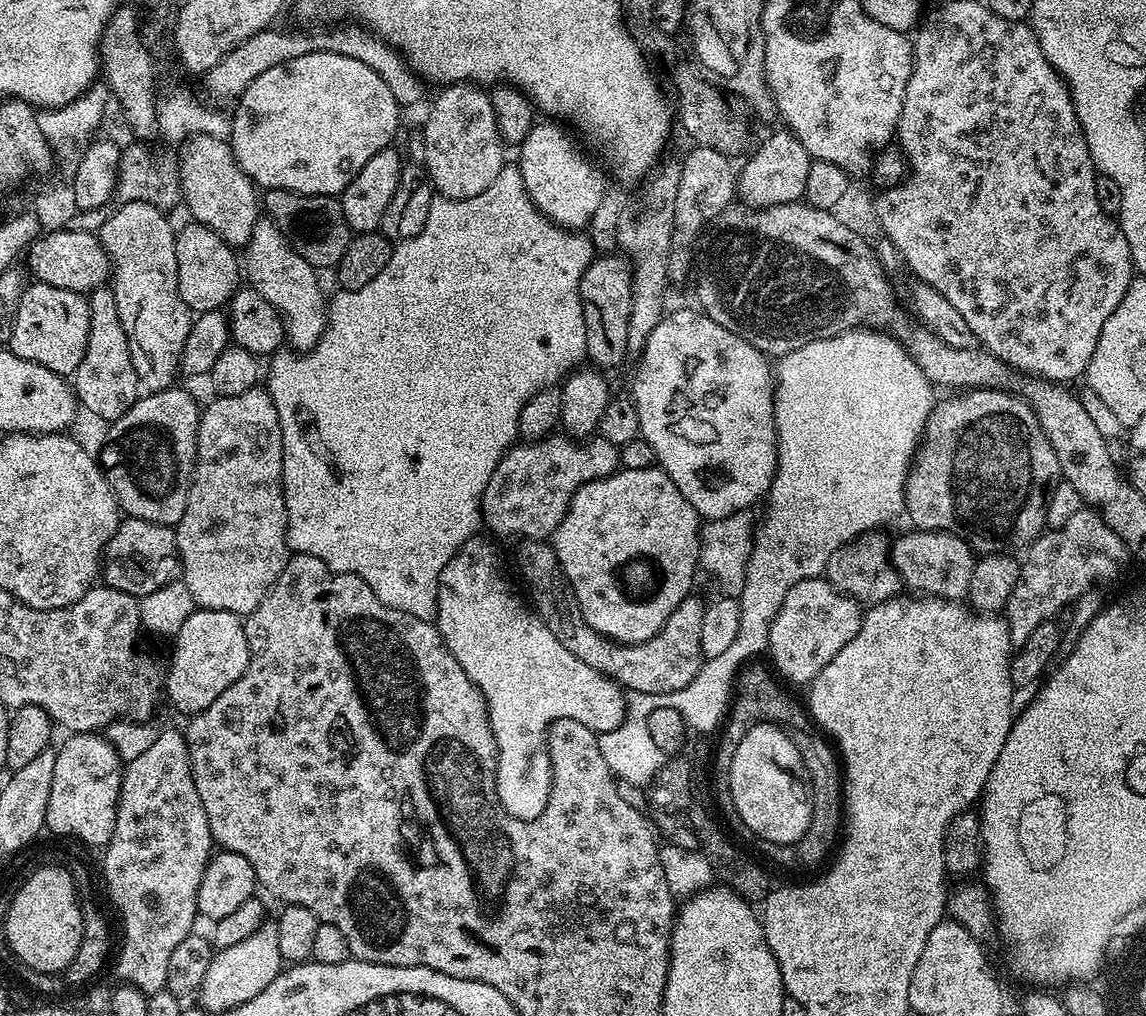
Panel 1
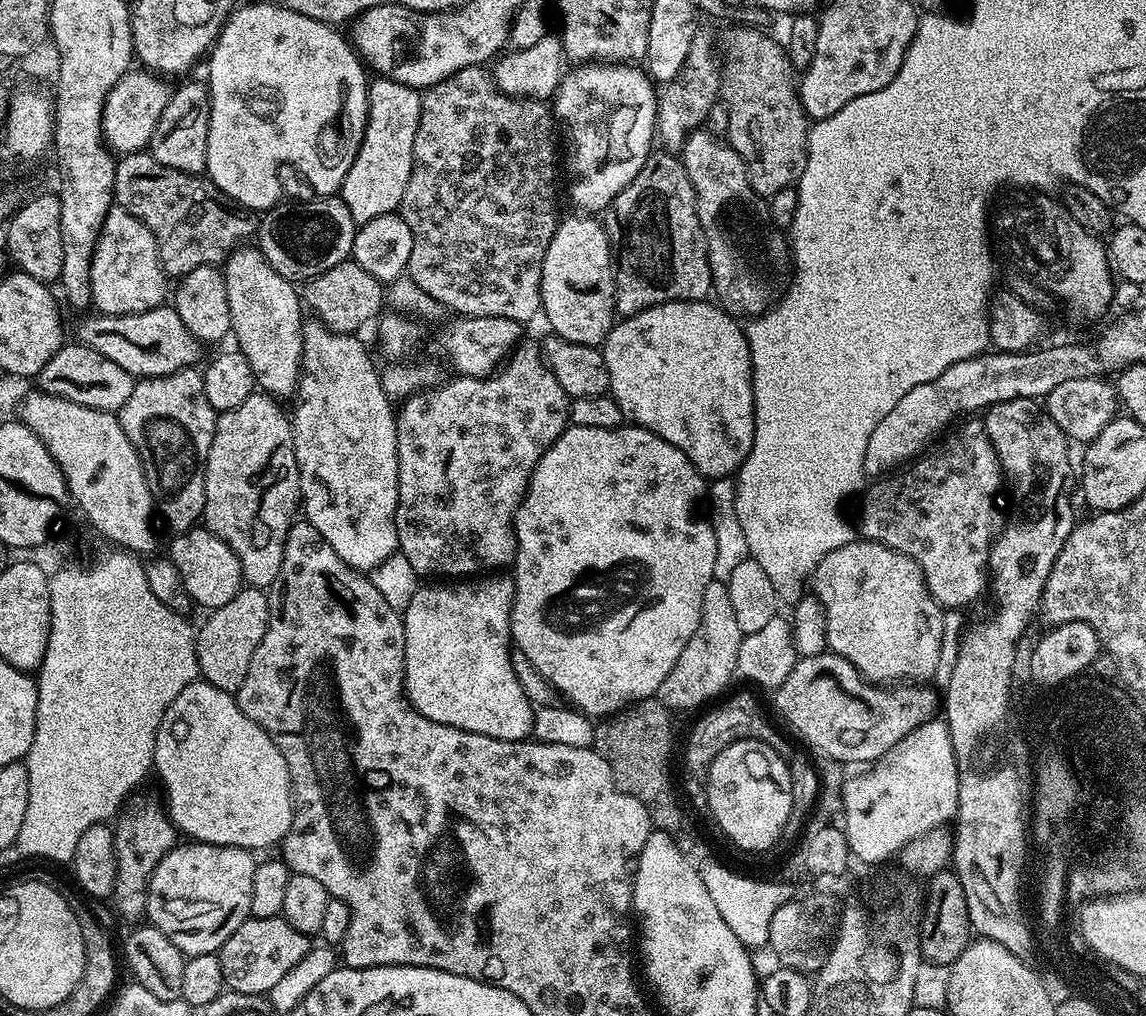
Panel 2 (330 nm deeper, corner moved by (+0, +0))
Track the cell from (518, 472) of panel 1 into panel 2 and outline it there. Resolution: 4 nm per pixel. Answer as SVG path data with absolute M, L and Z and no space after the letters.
M528 338L521 339L520 343L516 345L514 351L509 355L508 359L496 369L495 372L490 376L461 376L457 375L456 380L448 380L445 384L437 386L433 392L424 392L425 390L417 391L415 394L407 397L403 401L404 404L399 405L398 411L396 412L396 433L398 434L398 506L396 507L396 542L398 545L399 555L406 558L406 562L410 562L410 566L416 571L417 577L424 578L424 576L432 576L428 578L468 578L473 574L483 573L485 570L504 570L504 568L513 563L516 559L516 528L512 525L512 520L516 516L516 507L522 502L522 498L526 494L528 489L528 483L532 477L532 472L538 466L538 462L542 458L542 454L546 451L550 445L556 441L563 433L565 428L569 427L570 421L568 418L568 406L570 398L566 394L566 390L562 390L562 386L558 386L558 378L554 378L554 374L548 368L548 365L544 362L542 355L542 348L539 343L536 344Z

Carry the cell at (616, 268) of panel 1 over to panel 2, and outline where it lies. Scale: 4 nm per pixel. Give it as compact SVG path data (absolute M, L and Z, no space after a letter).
M652 150L645 160L645 164L638 174L625 188L618 193L606 209L606 227L608 230L608 241L612 243L614 249L614 267L616 270L616 310L621 317L633 316L647 308L653 308L659 304L665 304L668 300L703 300L713 291L712 271L710 270L710 258L708 257L708 247L704 231L700 225L698 210L696 209L696 195L694 186L684 169L683 159L679 155L667 150Z

